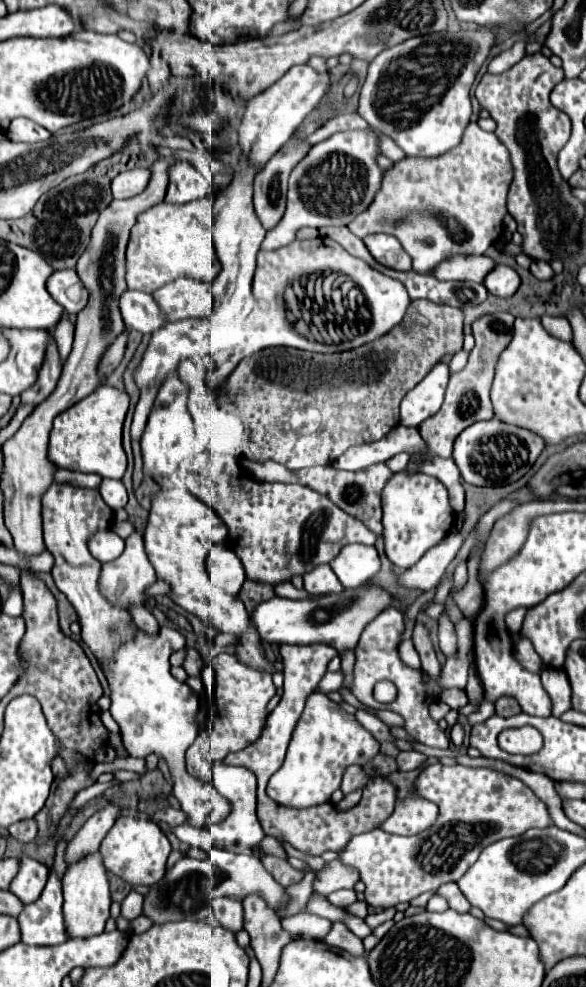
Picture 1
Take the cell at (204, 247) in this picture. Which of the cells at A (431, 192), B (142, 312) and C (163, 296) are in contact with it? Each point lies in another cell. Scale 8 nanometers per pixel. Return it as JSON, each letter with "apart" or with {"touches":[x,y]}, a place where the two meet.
{"A":"apart","B":{"touches":[140,290]},"C":{"touches":[180,276]}}

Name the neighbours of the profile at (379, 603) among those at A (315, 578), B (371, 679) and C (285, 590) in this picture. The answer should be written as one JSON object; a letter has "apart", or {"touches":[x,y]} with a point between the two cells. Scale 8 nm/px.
{"A":{"touches":[331,593]},"B":{"touches":[367,624]},"C":{"touches":[294,599]}}

